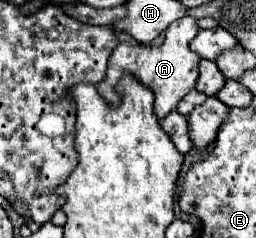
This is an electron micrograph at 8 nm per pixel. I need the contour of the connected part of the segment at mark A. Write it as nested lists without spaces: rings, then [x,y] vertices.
[[[184,16],[180,18],[178,22],[172,22],[170,24],[170,30],[166,32],[164,36],[164,42],[158,46],[158,44],[140,44],[140,46],[134,46],[134,44],[128,44],[128,42],[122,42],[114,48],[110,60],[108,60],[108,74],[106,74],[106,80],[102,80],[98,84],[98,92],[110,100],[110,104],[116,104],[118,102],[118,94],[114,92],[114,86],[118,82],[118,78],[128,70],[130,74],[138,76],[138,80],[142,80],[142,84],[146,84],[148,88],[152,88],[154,96],[156,96],[156,102],[154,102],[154,114],[158,118],[164,118],[168,112],[172,112],[178,102],[196,86],[196,80],[198,80],[198,62],[200,62],[200,56],[196,52],[190,50],[190,42],[196,38],[196,34],[200,32],[200,26],[196,22],[196,18],[192,16]]]

